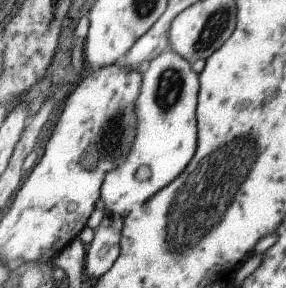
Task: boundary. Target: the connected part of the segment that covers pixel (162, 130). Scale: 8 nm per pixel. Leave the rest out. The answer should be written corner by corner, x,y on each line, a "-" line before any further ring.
166,48
155,56
142,70
141,89
136,100
136,135
132,148
121,157
116,168
107,175
102,185
102,201
107,203
106,212
124,216
133,208
150,199
158,189
165,187
177,177
191,161
195,151
195,101
198,94
198,75
191,70
191,64
175,50

